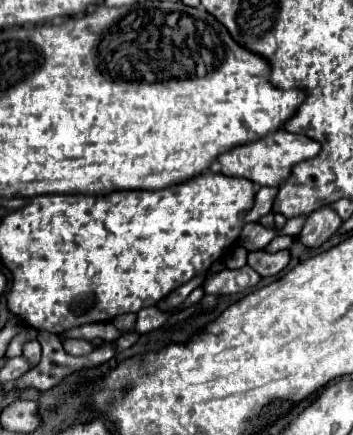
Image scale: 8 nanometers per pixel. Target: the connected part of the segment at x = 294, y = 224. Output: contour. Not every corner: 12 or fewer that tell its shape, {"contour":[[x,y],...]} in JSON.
{"contour":[[306,217],[288,219],[278,235],[296,237]]}

